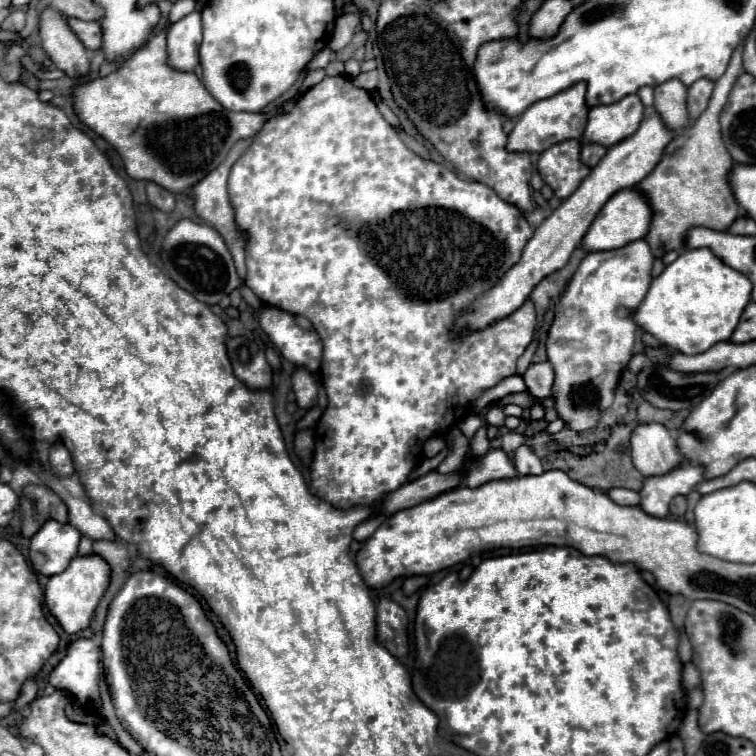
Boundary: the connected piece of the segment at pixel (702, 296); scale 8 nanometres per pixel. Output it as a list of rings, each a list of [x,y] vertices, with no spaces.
[[[708,248],[686,250],[652,280],[634,320],[640,328],[672,350],[682,354],[700,354],[734,334],[750,296],[752,282],[734,268],[728,268]]]

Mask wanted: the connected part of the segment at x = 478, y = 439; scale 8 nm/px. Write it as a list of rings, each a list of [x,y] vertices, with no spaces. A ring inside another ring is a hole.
[[[484,424],[484,426],[478,428],[478,432],[476,432],[474,438],[472,438],[472,450],[470,450],[470,456],[472,456],[472,458],[478,458],[478,456],[486,454],[488,448],[490,448],[490,442],[488,442],[488,438],[486,438],[486,424]]]

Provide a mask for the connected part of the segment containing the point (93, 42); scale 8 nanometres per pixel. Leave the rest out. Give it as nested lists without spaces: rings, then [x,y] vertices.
[[[66,18],[70,30],[78,36],[78,40],[84,44],[88,50],[98,50],[102,46],[102,34],[100,34],[100,24],[98,22],[86,22],[78,18]]]

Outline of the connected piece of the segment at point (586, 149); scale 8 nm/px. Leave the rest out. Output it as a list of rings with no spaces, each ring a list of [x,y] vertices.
[[[584,144],[582,146],[582,162],[590,168],[600,162],[600,158],[606,154],[606,148],[600,144]]]

